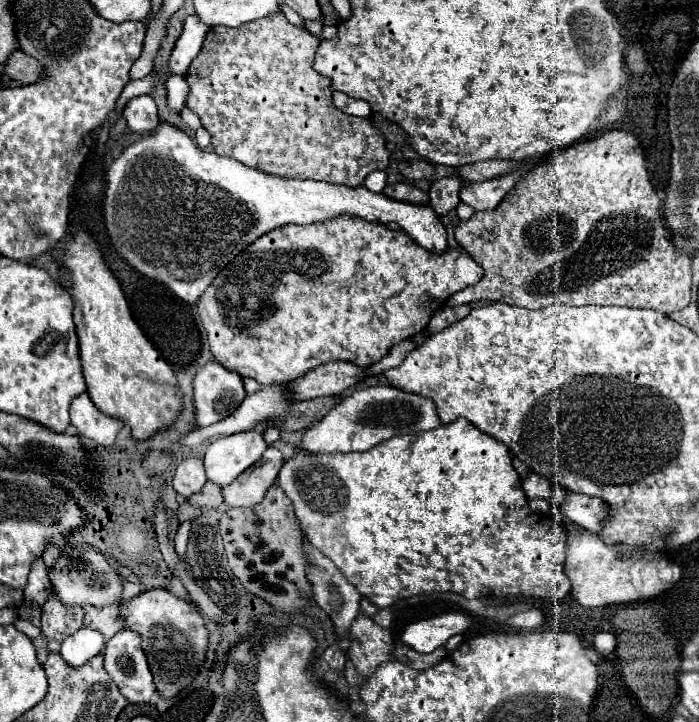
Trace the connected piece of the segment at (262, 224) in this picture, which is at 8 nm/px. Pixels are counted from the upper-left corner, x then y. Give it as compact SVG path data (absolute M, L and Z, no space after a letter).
M160 123L152 135L142 137L140 141L126 147L104 173L104 181L106 189L102 209L110 245L134 271L150 277L156 283L166 285L190 305L196 305L204 289L238 253L250 247L264 233L270 233L272 229L284 227L288 223L308 225L318 221L332 221L340 215L360 217L384 225L394 221L424 249L434 253L442 253L446 249L446 229L438 213L430 209L430 205L408 205L404 201L392 201L382 193L372 193L364 185L354 189L312 179L296 181L288 177L274 177L258 169L246 167L236 159L206 153L190 139L190 135L166 123Z

